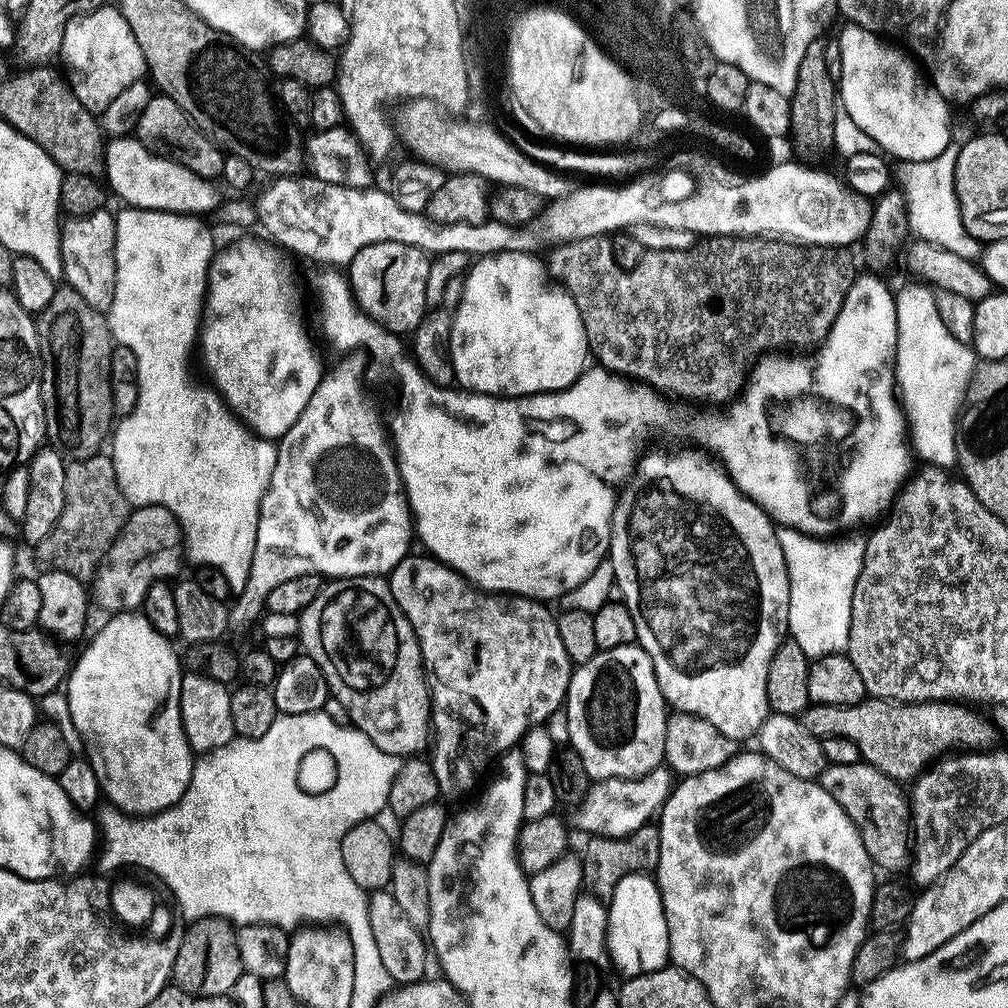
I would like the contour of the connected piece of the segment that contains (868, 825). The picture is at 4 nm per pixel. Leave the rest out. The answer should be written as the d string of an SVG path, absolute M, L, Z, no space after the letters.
M859 762L852 765L830 764L818 782L831 794L834 802L846 810L862 838L868 857L877 869L900 872L909 867L914 856L914 815L909 797L897 781L882 770Z

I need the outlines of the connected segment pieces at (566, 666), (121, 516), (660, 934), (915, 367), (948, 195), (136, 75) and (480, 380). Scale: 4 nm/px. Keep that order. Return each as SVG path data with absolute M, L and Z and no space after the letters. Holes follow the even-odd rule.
M415 554L405 556L402 562L398 562L398 566L392 568L387 577L387 582L394 594L394 602L398 602L398 606L404 611L410 626L416 632L420 653L424 659L424 671L430 681L432 725L434 727L434 747L431 749L431 752L433 752L432 756L430 755L430 763L434 770L434 778L438 778L441 797L464 796L475 786L476 779L487 770L492 756L500 758L503 757L505 752L515 749L521 743L524 732L533 727L534 722L544 722L550 714L562 708L568 695L568 681L572 678L574 665L568 659L566 649L562 647L562 638L558 635L556 616L554 612L548 609L551 607L547 603L530 600L527 596L485 592L484 589L477 588L471 581L465 580L460 573L448 567L448 565L441 564L435 558L424 556L415 556Z
M97 454L75 459L69 459L64 465L66 486L62 514L54 530L50 530L50 534L46 534L46 538L42 538L42 542L35 545L34 552L44 563L45 569L65 572L88 582L95 576L100 561L104 559L114 538L128 521L130 505L115 476L111 455Z
M637 874L627 876L618 882L614 894L610 897L608 910L608 950L607 955L612 956L616 968L624 972L625 977L641 976L644 972L653 972L665 967L668 959L668 927L664 917L664 904L660 900L659 887L651 875Z
M923 283L920 284L912 284L909 288L895 293L896 401L903 412L902 423L896 428L900 432L896 440L902 442L904 448L912 448L913 453L919 459L921 456L929 465L948 470L956 464L956 424L958 413L964 403L964 393L968 391L968 383L972 377L974 352L969 345L958 342L958 338L954 338L954 334L950 334L946 326L942 326L933 289ZM920 336L941 336L941 340L923 340Z
M947 151L932 160L904 162L899 167L894 176L895 179L896 176L900 179L898 188L904 193L904 201L908 207L908 227L911 235L951 252L979 253L982 248L981 241L971 236L960 217L960 201L956 199L956 156Z
M108 2L93 12L76 16L65 26L58 56L59 59L64 59L63 71L78 102L82 102L82 106L94 114L105 112L118 94L139 81L146 72L144 55L126 18L119 7L112 5L111 8L111 3Z
M527 251L493 252L491 256L479 257L473 263L476 265L467 269L462 280L464 289L460 292L460 305L448 336L455 383L461 389L505 398L561 392L583 374L589 363L586 330L574 298L563 287L550 282L547 275L539 276L535 258L528 255Z

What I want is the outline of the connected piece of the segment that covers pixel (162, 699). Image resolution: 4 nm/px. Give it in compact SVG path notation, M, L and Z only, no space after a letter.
M139 611L118 612L105 620L66 677L69 714L81 736L86 758L98 774L101 793L122 812L139 818L178 803L192 777L194 753L180 717L182 667L172 649L173 641L154 630Z

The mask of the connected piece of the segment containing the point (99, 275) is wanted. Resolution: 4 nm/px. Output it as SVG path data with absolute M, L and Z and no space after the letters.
M101 210L89 216L65 219L60 228L60 257L67 287L78 290L92 308L107 313L112 307L116 286L116 222L113 213Z

